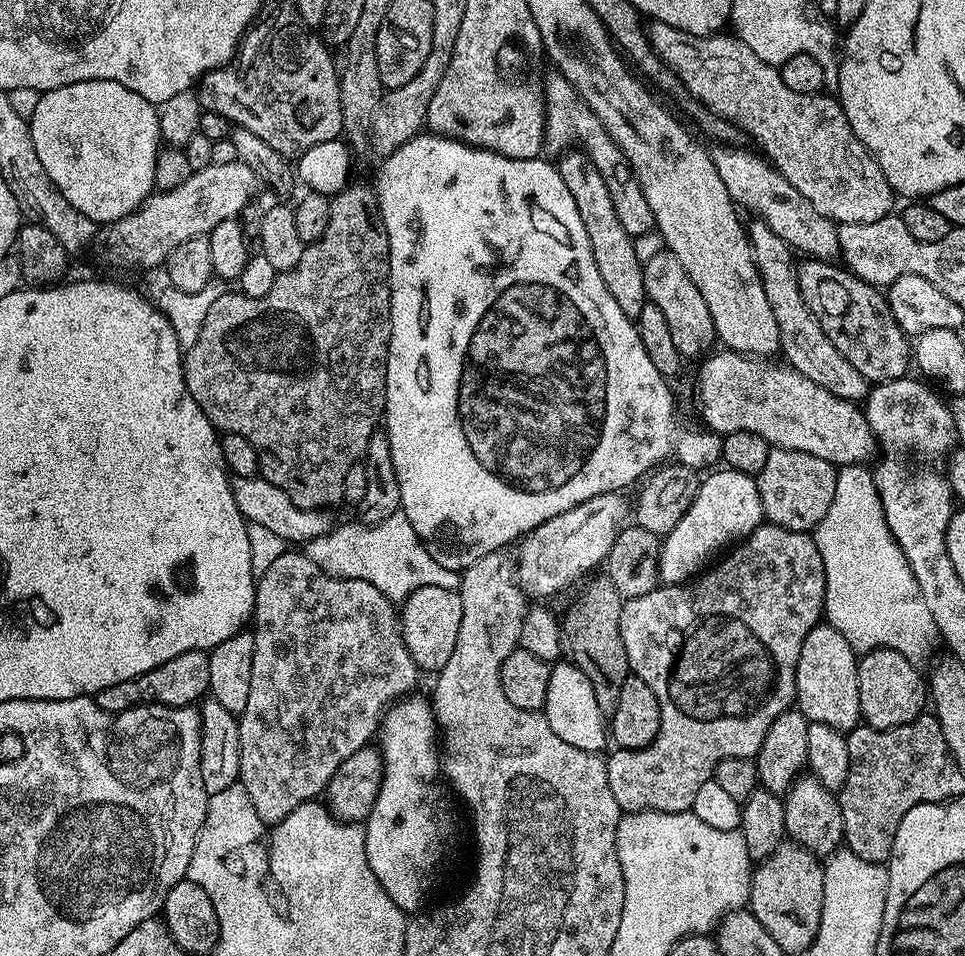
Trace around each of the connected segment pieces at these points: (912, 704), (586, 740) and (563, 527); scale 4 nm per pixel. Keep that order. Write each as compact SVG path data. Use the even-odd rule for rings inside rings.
M876 648L858 660L858 694L860 719L870 728L893 728L918 718L930 700L930 688L920 677L921 669L898 650ZM925 704L925 708L924 708Z
M571 662L553 663L548 673L550 682L546 682L546 702L542 711L546 722L550 722L550 730L554 730L562 742L578 746L578 750L603 753L603 748L609 747L610 732L606 727L606 713L594 698L594 686L590 686L590 678L586 678L579 666Z
M619 492L598 494L542 522L535 530L527 533L519 541L520 553L517 551L514 556L516 579L525 593L532 598L552 596L555 592L562 591L567 584L576 579L579 581L588 573L599 569L610 554L617 534L629 519L630 500L626 497Z

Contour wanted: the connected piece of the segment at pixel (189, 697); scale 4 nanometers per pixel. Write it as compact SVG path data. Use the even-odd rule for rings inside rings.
M186 650L186 654L178 654L178 658L170 658L170 662L162 662L162 666L146 674L138 674L138 678L130 682L117 682L114 686L106 686L106 690L97 692L94 699L102 710L113 714L135 708L137 704L165 704L171 708L186 708L203 701L209 695L209 686L208 652Z

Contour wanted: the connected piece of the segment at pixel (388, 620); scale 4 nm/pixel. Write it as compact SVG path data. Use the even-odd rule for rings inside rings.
M286 550L280 557L275 558L270 568L262 573L255 581L256 606L252 610L250 631L254 634L254 667L250 670L250 699L246 702L246 710L239 713L240 722L240 779L243 784L258 818L269 826L286 818L298 806L315 801L328 787L330 778L334 778L334 770L354 754L354 750L369 747L368 740L377 735L380 721L384 713L396 703L397 700L409 695L416 684L418 669L410 650L404 641L400 629L398 608L393 601L378 590L378 586L370 586L365 580L355 580L345 576L331 576L310 560L303 551Z

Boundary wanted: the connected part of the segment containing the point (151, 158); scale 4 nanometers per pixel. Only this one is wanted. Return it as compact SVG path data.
M91 80L40 93L38 106L30 121L34 150L42 162L42 170L50 174L50 182L62 190L62 198L82 210L98 226L107 226L140 207L156 188L154 166L160 153L160 113L142 94L126 90L118 82Z

